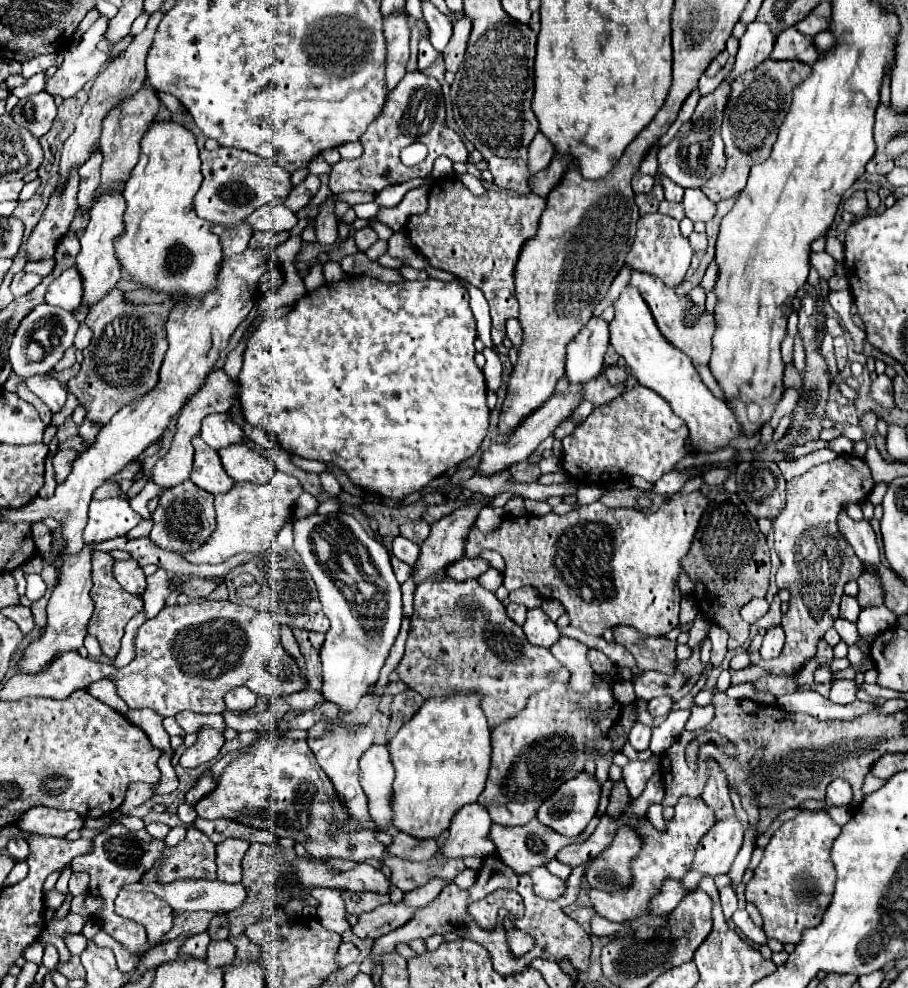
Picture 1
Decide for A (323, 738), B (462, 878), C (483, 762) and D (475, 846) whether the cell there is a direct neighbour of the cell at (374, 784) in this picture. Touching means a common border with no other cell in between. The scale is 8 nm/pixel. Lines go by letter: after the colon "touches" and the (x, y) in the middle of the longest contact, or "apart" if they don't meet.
A: touches (363, 789)
B: apart
C: touches (391, 783)
D: apart

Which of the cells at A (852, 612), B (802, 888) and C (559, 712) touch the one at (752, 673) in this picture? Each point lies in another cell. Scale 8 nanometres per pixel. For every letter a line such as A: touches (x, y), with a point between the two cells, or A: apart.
A: touches (839, 606)
B: apart
C: apart

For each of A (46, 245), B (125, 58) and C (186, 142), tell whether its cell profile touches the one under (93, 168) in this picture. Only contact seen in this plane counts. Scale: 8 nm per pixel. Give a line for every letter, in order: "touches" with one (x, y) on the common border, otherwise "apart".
A: touches (77, 188)
B: touches (87, 159)
C: apart

